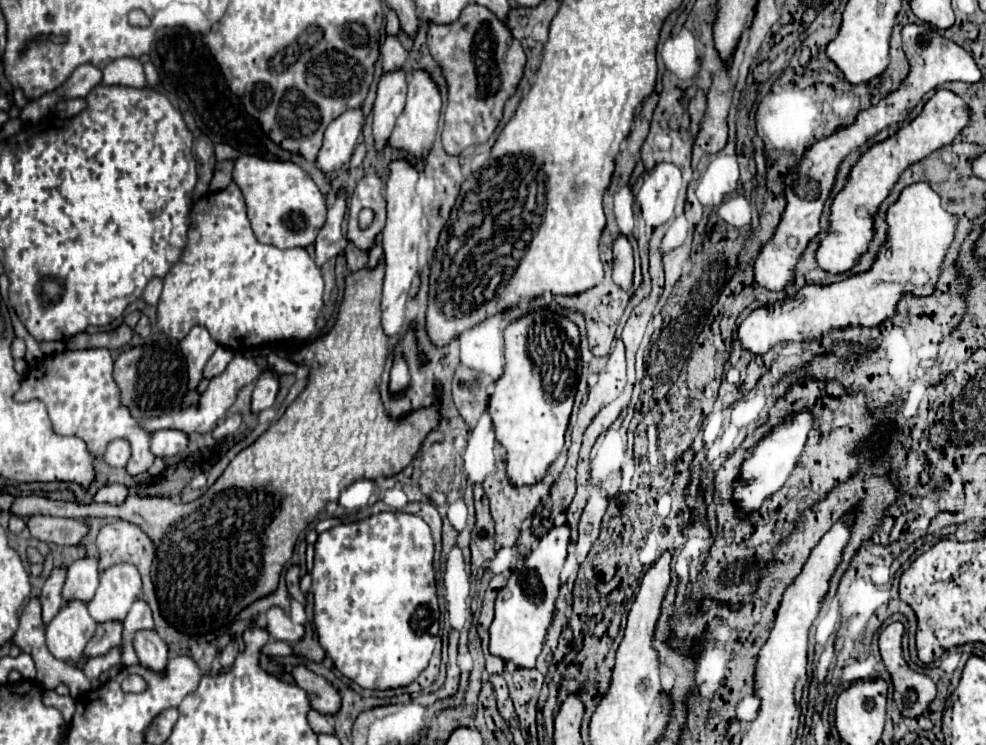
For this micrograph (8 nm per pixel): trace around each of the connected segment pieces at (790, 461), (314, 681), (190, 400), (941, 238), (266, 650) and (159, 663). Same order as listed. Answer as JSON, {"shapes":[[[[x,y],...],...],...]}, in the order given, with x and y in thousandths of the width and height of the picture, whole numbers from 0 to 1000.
{"shapes":[[[[811,553],[805,556],[803,564],[787,572],[779,585],[775,585],[765,609],[755,620],[753,626],[753,639],[744,647],[744,674],[751,682],[751,693],[757,693],[761,687],[765,687],[767,682],[773,679],[773,674],[783,666],[787,658],[791,658],[795,652],[795,647],[799,644],[801,634],[805,631],[811,604],[817,596],[819,580],[824,574],[824,556],[822,553]]],[[[300,894],[296,907],[298,907],[300,918],[312,929],[316,950],[320,956],[339,961],[345,953],[347,937],[343,932],[343,926],[335,915],[331,915],[327,907],[314,902],[310,894]]],[[[199,438],[193,443],[193,448],[183,459],[183,470],[187,472],[189,483],[191,483],[191,502],[193,502],[193,521],[191,529],[187,534],[187,545],[191,542],[199,542],[201,537],[201,526],[199,518],[205,510],[205,494],[209,491],[211,481],[217,475],[219,470],[219,459],[215,456],[215,451],[211,448],[209,440]]],[[[931,244],[917,252],[911,271],[901,282],[899,295],[903,301],[903,322],[880,365],[842,384],[815,384],[807,400],[767,413],[748,440],[753,464],[765,475],[777,475],[789,459],[824,459],[848,440],[886,440],[909,424],[909,411],[915,397],[935,400],[947,395],[953,360],[968,322],[970,287],[955,279],[953,263],[939,244]]],[[[277,860],[271,863],[266,870],[267,879],[273,881],[291,881],[297,878],[296,867],[290,862]]],[[[156,846],[140,848],[138,859],[136,859],[136,870],[142,883],[142,894],[146,894],[154,902],[160,902],[160,905],[168,902],[170,867],[166,864],[166,859],[162,859],[162,854]]]]}

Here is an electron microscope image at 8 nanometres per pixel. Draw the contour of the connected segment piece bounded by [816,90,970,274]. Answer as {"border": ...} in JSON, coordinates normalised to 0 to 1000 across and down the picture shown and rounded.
{"border":[[[951,121],[939,137],[939,142],[931,158],[927,158],[909,183],[884,196],[878,207],[874,207],[870,220],[864,226],[860,247],[844,271],[842,311],[834,322],[834,328],[828,338],[828,349],[830,349],[832,360],[836,360],[838,365],[844,365],[844,368],[856,368],[856,365],[864,362],[864,357],[878,341],[878,336],[886,319],[886,311],[888,311],[886,290],[888,290],[892,274],[903,263],[903,258],[909,250],[909,244],[913,242],[915,231],[921,223],[939,212],[941,207],[953,201],[955,196],[966,193],[966,188],[982,169],[982,164],[984,164],[982,140],[963,121]]]}

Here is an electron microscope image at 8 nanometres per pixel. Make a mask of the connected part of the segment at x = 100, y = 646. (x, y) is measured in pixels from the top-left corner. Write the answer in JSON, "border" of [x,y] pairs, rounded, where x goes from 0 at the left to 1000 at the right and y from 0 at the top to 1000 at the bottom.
{"border":[[[105,835],[105,838],[99,838],[97,851],[89,862],[89,870],[85,872],[85,878],[89,883],[105,881],[110,872],[114,872],[116,867],[120,867],[122,859],[124,859],[124,838],[122,835]]]}

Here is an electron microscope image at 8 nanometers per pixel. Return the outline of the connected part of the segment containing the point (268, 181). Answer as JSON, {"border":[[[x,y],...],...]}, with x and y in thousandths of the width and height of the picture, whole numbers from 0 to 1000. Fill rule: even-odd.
{"border":[[[243,209],[239,215],[235,236],[249,266],[252,293],[264,325],[282,333],[308,333],[318,328],[323,309],[331,298],[331,263],[304,223],[300,223],[298,217]]]}

